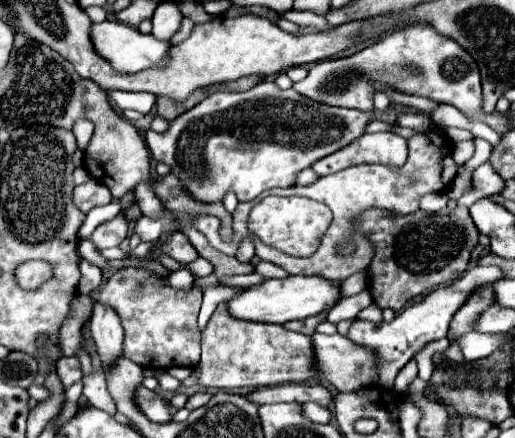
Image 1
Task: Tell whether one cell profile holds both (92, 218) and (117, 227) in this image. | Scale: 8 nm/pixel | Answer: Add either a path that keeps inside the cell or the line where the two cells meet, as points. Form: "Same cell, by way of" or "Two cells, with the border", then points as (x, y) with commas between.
Two cells, with the border (89, 239), (99, 224), (110, 221), (123, 211)

